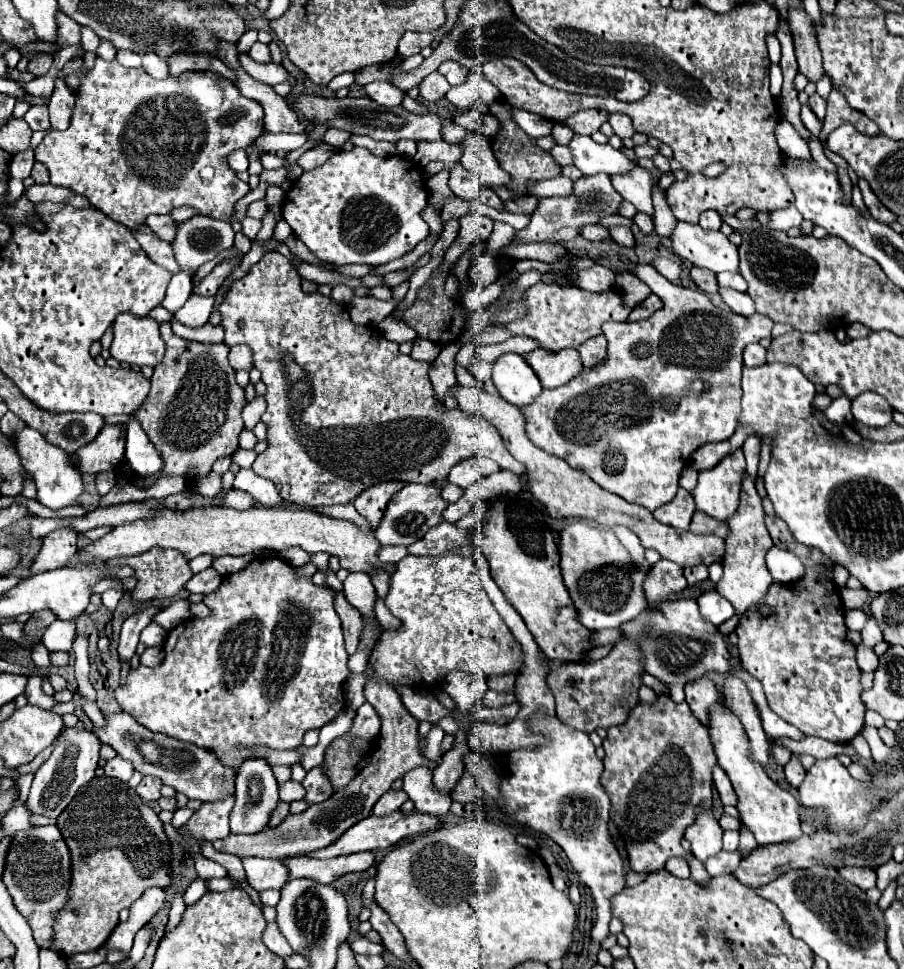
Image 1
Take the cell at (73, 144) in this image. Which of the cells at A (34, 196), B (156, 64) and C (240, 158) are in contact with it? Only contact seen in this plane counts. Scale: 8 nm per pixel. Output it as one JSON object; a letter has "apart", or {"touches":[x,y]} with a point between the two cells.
{"A":{"touches":[73,191]},"B":{"touches":[154,77]},"C":{"touches":[227,160]}}

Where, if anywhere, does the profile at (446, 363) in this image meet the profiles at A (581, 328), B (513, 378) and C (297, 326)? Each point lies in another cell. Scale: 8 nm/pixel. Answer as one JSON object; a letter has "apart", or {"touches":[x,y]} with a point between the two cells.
{"A":"apart","B":"apart","C":{"touches":[432,385]}}

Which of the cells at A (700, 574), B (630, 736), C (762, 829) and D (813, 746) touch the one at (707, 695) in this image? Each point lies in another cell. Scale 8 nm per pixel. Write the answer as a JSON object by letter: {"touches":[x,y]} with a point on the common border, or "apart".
{"A":"apart","B":{"touches":[695,714]},"C":{"touches":[708,709]},"D":"apart"}

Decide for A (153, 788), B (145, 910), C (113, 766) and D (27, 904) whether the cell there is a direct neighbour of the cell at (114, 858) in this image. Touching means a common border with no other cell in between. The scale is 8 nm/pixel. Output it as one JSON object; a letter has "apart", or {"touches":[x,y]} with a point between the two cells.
{"A":{"touches":[138,795]},"B":{"touches":[143,892]},"C":{"touches":[116,778]},"D":{"touches":[69,886]}}

